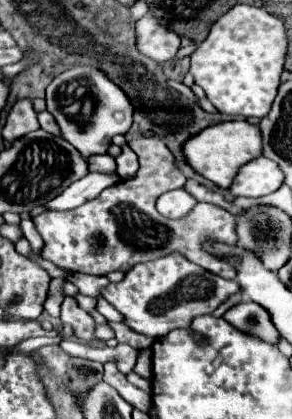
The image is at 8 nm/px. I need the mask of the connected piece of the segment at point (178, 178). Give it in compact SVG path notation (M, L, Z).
M139 138L129 142L131 150L139 156L139 172L133 180L121 180L119 184L103 190L97 198L81 204L73 210L49 210L35 216L33 222L41 234L44 247L43 258L68 270L93 276L105 276L109 272L127 272L135 264L151 262L173 252L183 254L189 262L221 276L237 278L237 268L213 252L207 250L209 244L235 246L235 218L221 206L199 202L187 216L179 220L169 220L161 216L155 202L167 190L183 188L185 176L173 164L173 156L167 146L157 138Z

